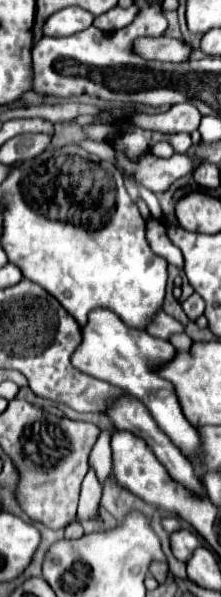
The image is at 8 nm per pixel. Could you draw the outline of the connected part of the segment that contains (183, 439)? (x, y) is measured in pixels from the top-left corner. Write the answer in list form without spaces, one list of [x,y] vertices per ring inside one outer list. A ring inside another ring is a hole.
[[[94,309],[88,317],[88,325],[82,327],[82,343],[72,355],[72,365],[96,379],[122,387],[124,391],[128,391],[130,397],[142,401],[150,411],[152,419],[156,421],[156,425],[170,437],[170,441],[184,453],[184,457],[196,459],[200,463],[202,437],[198,429],[192,427],[190,421],[184,417],[174,385],[158,375],[158,369],[164,367],[168,361],[172,361],[174,355],[176,349],[170,341],[156,339],[146,331],[126,327],[120,321],[120,317],[116,317],[108,309]]]

